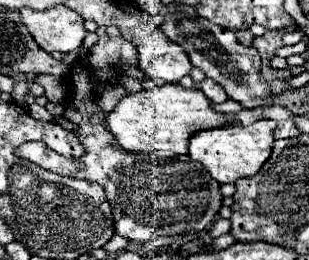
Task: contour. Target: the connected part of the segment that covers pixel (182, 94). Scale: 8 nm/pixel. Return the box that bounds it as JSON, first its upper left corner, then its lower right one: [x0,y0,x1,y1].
[105,83,293,155]

